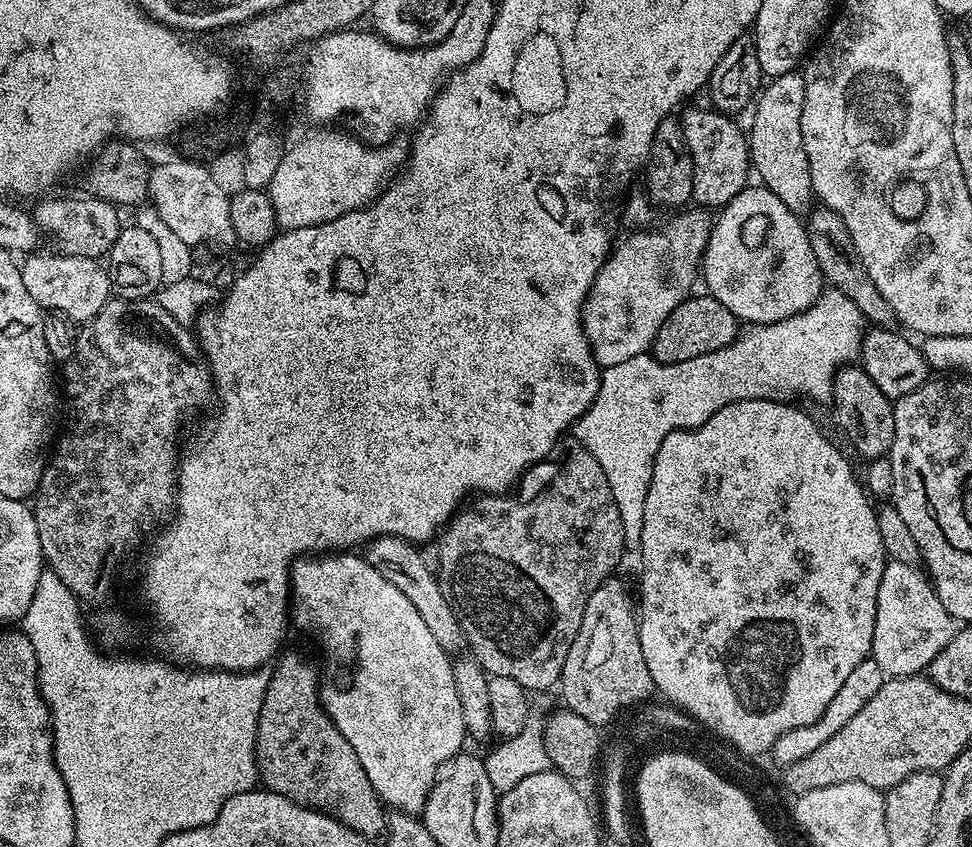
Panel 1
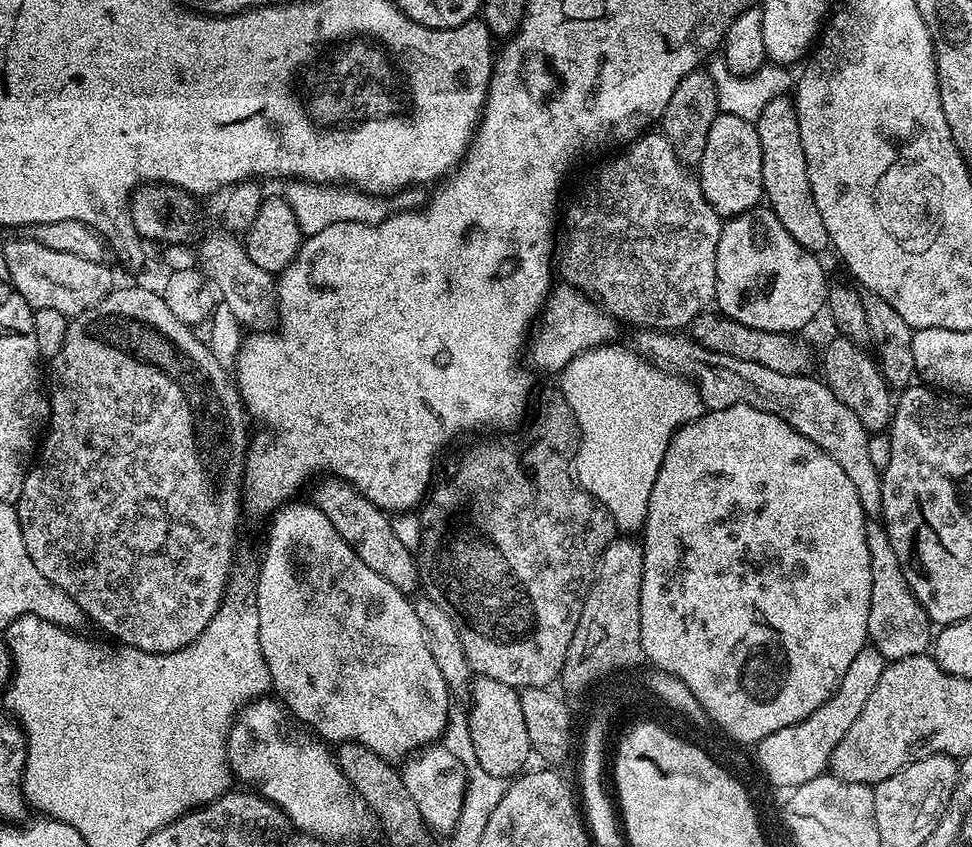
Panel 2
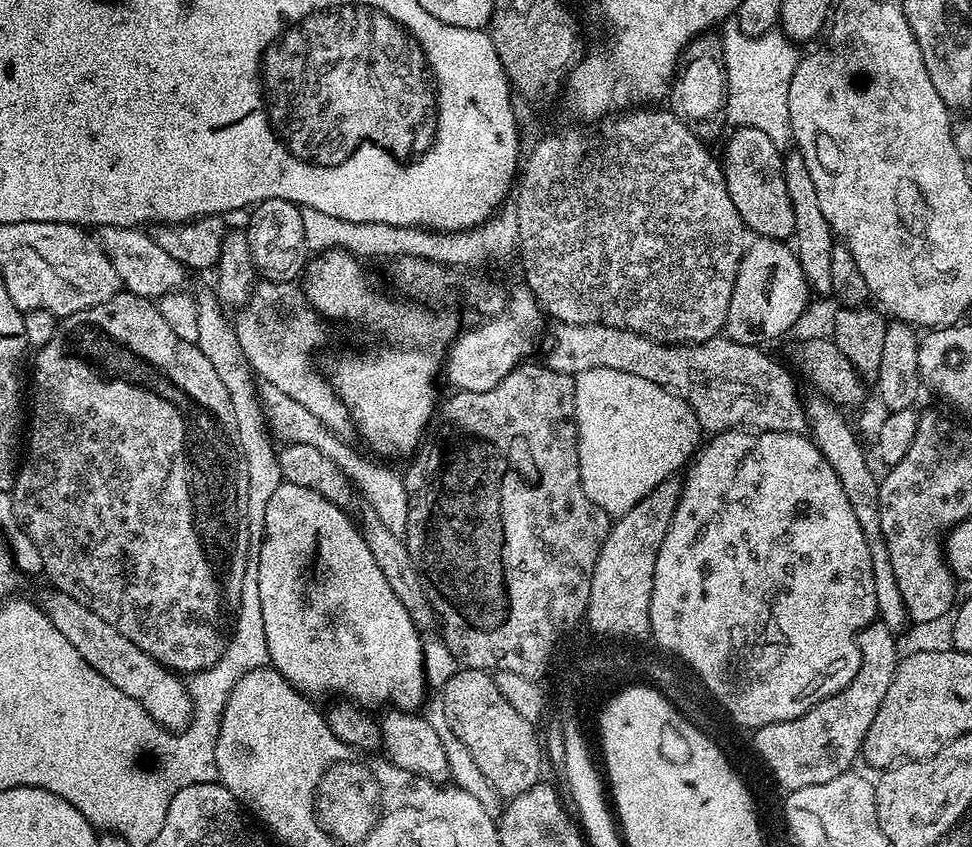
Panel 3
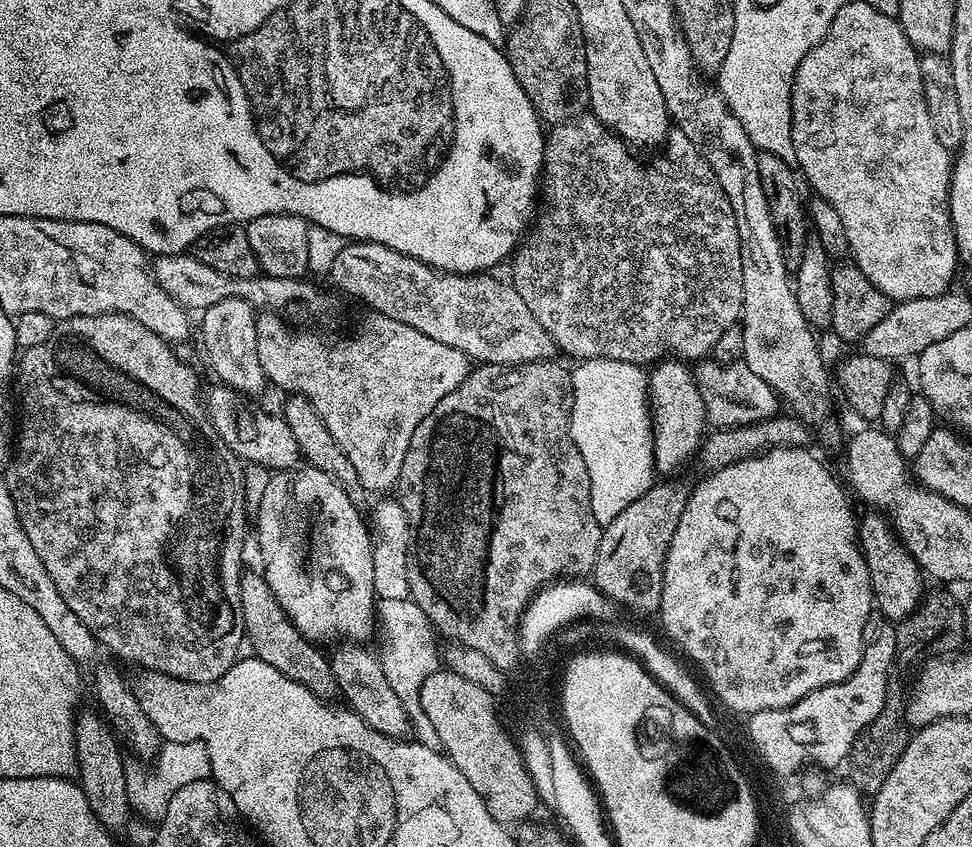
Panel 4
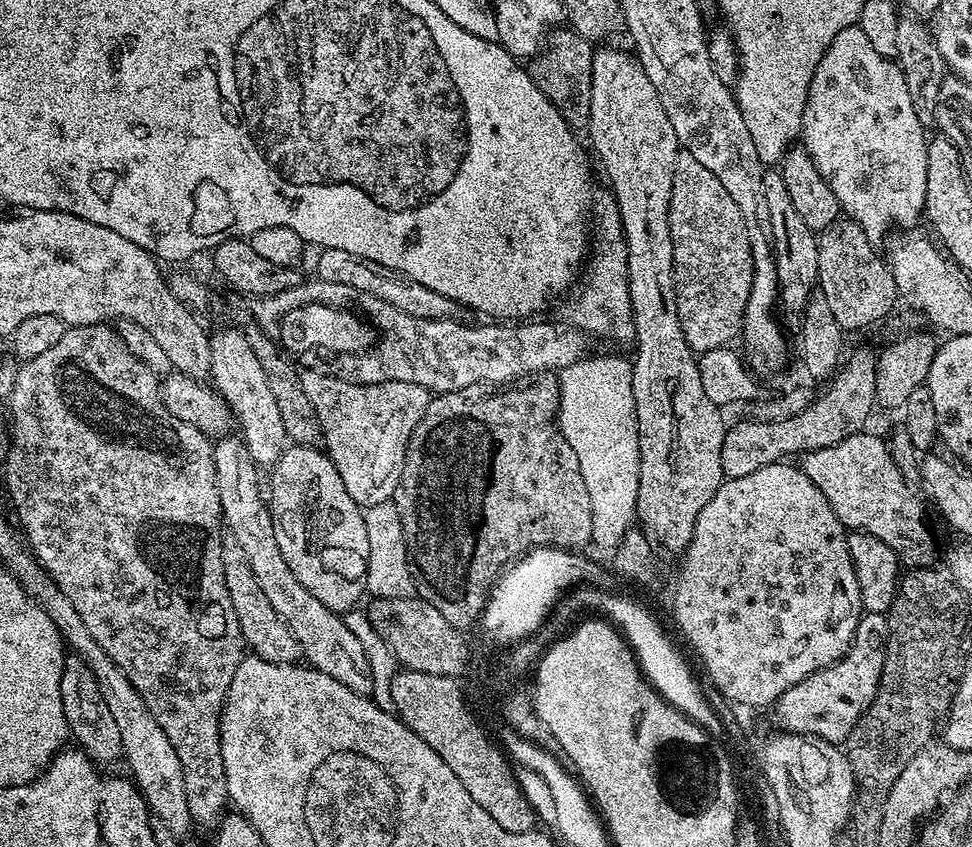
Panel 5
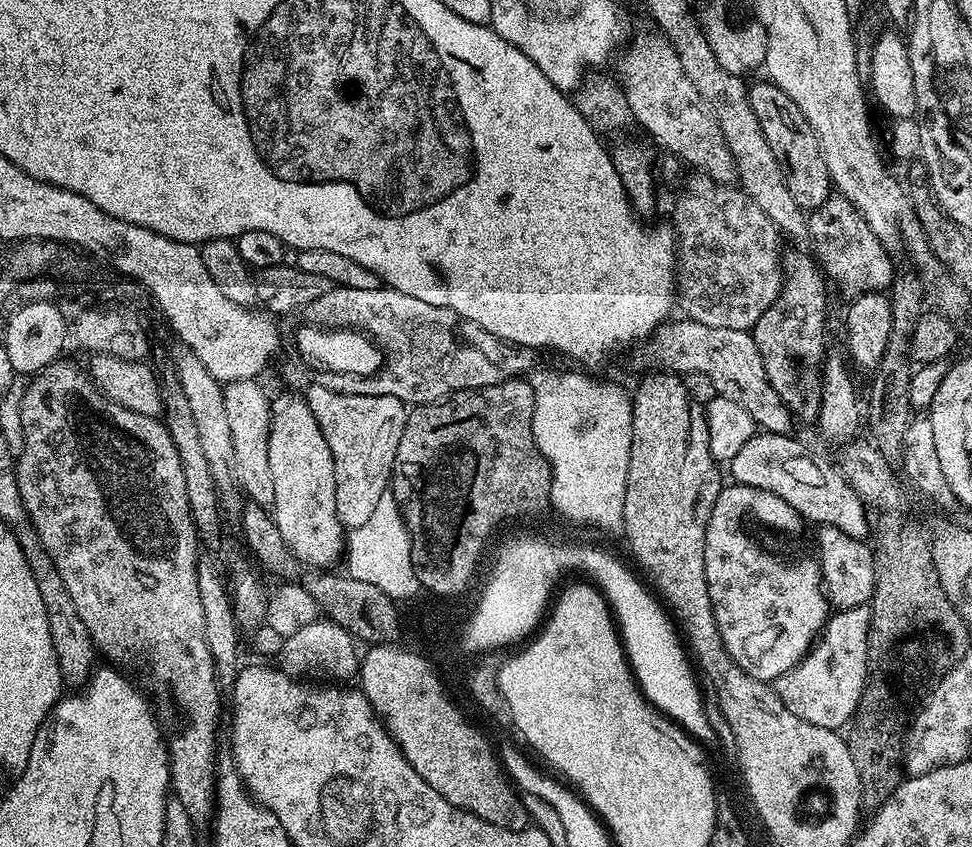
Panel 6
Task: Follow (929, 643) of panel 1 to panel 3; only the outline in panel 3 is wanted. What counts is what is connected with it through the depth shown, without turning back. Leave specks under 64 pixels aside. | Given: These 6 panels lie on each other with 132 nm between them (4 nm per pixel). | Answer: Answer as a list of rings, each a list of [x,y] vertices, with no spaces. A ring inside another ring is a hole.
[[[816,394],[806,404],[810,439],[816,449],[830,462],[830,470],[838,474],[838,482],[842,482],[842,490],[854,510],[854,518],[858,518],[858,526],[862,526],[862,534],[866,538],[866,546],[871,554],[871,569],[874,570],[875,602],[877,617],[893,632],[901,631],[908,622],[905,603],[898,591],[897,579],[894,578],[893,567],[890,566],[889,551],[882,536],[882,514],[880,513],[880,480],[872,473],[868,460],[864,457],[864,448],[856,438],[855,432],[848,425],[839,407],[823,395]]]

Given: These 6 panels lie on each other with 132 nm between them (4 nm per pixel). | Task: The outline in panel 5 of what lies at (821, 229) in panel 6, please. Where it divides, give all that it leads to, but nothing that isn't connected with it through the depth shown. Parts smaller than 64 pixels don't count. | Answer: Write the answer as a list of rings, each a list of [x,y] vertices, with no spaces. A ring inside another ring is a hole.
[[[841,218],[835,220],[825,232],[819,233],[816,245],[818,246],[818,291],[824,295],[830,311],[834,313],[834,322],[844,329],[845,333],[852,334],[859,328],[868,328],[876,324],[895,304],[898,304],[894,274],[888,267],[885,257],[876,253],[877,245],[852,220]]]

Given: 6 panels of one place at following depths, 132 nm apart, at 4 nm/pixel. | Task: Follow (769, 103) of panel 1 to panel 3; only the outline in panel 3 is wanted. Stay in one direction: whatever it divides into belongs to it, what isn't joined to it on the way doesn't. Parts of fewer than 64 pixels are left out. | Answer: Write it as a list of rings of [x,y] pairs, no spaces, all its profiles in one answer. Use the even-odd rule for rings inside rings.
[[[792,150],[784,156],[784,178],[786,191],[790,194],[790,206],[794,206],[794,251],[800,259],[802,274],[809,289],[817,297],[831,297],[830,250],[834,243],[832,227],[826,222],[826,214],[822,214],[818,190],[814,190],[814,181],[810,179],[810,170],[806,170],[806,162],[801,152]]]

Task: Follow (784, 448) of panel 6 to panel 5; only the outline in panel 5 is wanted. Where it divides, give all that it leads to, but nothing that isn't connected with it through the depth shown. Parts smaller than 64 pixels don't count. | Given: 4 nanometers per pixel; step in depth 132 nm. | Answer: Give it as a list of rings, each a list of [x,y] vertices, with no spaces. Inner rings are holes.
[[[865,430],[834,446],[803,453],[802,460],[806,478],[826,494],[826,502],[830,502],[845,529],[878,538],[912,568],[923,568],[933,563],[936,540],[928,529],[925,501],[920,501],[916,497],[917,489],[909,487],[903,480],[883,435],[875,436],[872,430]]]

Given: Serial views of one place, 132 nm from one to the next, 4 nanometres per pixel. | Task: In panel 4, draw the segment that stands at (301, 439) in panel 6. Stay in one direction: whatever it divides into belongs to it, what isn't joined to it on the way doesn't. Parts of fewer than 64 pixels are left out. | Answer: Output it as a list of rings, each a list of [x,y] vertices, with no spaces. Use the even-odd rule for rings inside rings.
[[[297,466],[269,475],[268,485],[266,486],[266,494],[262,494],[262,502],[255,505],[256,512],[256,540],[260,543],[260,556],[264,559],[264,568],[262,567],[262,575],[266,578],[266,582],[270,586],[270,590],[274,594],[274,598],[282,606],[282,610],[292,620],[294,627],[313,642],[321,642],[327,636],[345,636],[343,639],[348,642],[364,642],[368,635],[373,635],[374,625],[377,623],[376,606],[378,597],[374,588],[374,558],[372,557],[373,533],[370,531],[369,525],[360,515],[361,509],[356,508],[350,498],[346,498],[346,494],[342,490],[342,486],[338,486],[326,474],[322,474],[322,470],[311,466]]]

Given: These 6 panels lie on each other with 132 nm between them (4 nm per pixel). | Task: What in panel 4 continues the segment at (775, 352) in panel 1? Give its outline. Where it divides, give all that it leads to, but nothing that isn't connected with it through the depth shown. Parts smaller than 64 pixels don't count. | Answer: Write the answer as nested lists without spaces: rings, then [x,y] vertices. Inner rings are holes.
[[[581,360],[571,369],[572,373],[572,421],[570,430],[578,450],[582,454],[582,462],[586,462],[586,474],[590,474],[590,506],[594,510],[594,518],[602,526],[610,523],[630,502],[642,498],[646,490],[654,483],[654,465],[652,462],[652,418],[648,410],[648,372],[641,365],[622,362],[621,360]]]

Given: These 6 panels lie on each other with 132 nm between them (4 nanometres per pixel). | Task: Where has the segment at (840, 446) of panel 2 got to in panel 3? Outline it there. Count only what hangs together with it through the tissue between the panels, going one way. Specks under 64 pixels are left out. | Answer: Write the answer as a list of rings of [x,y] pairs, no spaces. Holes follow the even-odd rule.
[[[553,323],[552,341],[542,362],[550,370],[570,377],[581,376],[591,368],[622,370],[626,374],[638,374],[658,386],[676,393],[692,407],[694,418],[698,418],[701,429],[708,434],[719,434],[733,430],[755,430],[756,432],[799,432],[808,428],[808,413],[805,401],[800,401],[792,376],[776,360],[771,360],[763,347],[755,344],[739,344],[727,338],[704,340],[701,344],[661,344],[648,336],[639,336],[625,328],[605,324],[561,324]]]

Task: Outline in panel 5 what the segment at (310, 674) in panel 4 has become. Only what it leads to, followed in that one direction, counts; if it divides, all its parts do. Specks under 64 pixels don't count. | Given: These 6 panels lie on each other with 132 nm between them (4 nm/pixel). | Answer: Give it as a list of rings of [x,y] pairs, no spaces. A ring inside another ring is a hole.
[[[231,534],[225,535],[222,540],[222,574],[226,578],[226,590],[230,594],[230,606],[234,606],[234,614],[238,614],[238,626],[251,655],[266,662],[297,663],[302,656],[298,638],[290,634],[290,626],[278,618],[278,613],[274,606],[270,606],[266,594],[262,594],[262,586],[258,586],[258,578],[254,578],[254,570],[250,570],[246,553]]]

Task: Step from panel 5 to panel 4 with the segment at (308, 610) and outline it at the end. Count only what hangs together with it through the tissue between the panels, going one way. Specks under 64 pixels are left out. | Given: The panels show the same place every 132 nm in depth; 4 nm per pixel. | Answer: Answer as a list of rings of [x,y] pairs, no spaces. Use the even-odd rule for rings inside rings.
[[[348,642],[343,646],[345,648],[338,649],[330,656],[336,687],[339,695],[341,697],[344,695],[343,703],[356,712],[358,718],[366,722],[366,726],[378,730],[378,734],[397,738],[407,737],[410,727],[406,709],[394,690],[390,688],[383,674],[379,655],[375,651],[367,652],[364,646],[356,642]]]

